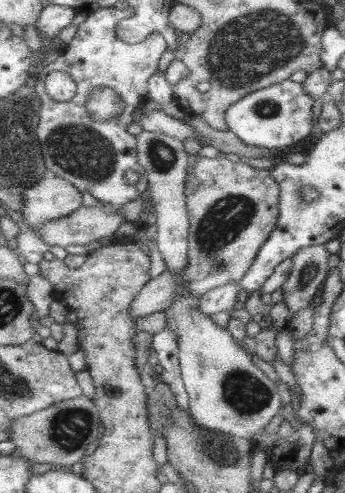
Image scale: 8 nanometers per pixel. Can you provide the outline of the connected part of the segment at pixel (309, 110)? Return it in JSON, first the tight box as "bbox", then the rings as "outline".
{"bbox":[227,79,315,149],"outline":[[[291,79],[277,85],[258,90],[231,106],[227,114],[229,128],[247,144],[279,149],[294,147],[309,140],[313,134],[315,120],[315,98],[306,89],[304,83]]]}

